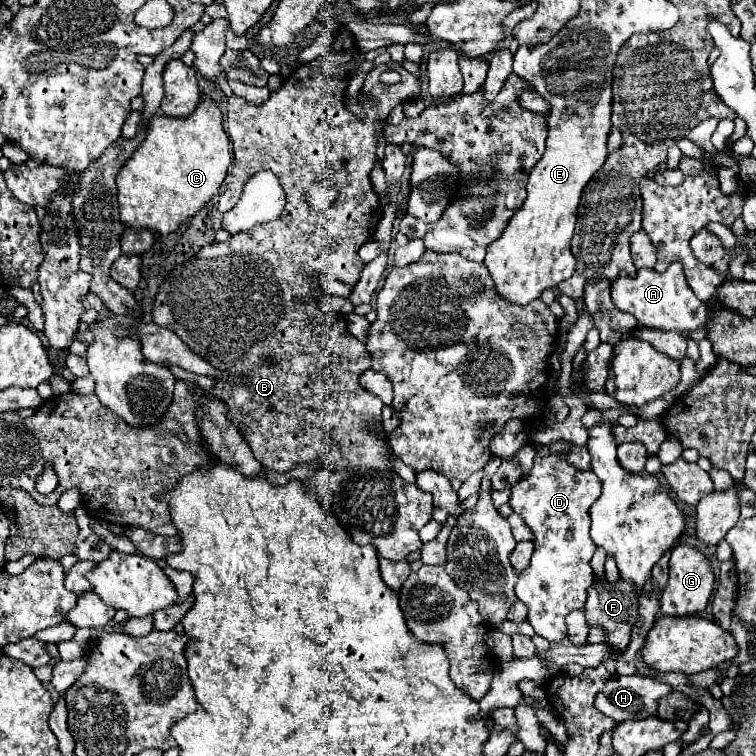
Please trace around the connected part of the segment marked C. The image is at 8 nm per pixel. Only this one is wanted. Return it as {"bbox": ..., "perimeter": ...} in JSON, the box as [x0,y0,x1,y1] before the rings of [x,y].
{"bbox":[117,99,231,237],"perimeter":[[[201,99],[195,113],[185,119],[155,115],[149,135],[117,175],[117,199],[123,225],[147,229],[167,237],[211,201],[231,165],[231,143],[223,131],[221,111],[211,99]]]}

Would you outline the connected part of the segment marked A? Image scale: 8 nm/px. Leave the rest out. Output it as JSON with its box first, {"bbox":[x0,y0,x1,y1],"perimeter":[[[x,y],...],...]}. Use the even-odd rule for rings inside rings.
{"bbox":[611,263,709,333],"perimeter":[[[673,263],[665,273],[657,273],[655,269],[639,269],[635,277],[619,273],[619,277],[611,283],[611,297],[617,309],[637,317],[641,327],[681,333],[703,327],[707,323],[709,309],[703,301],[695,297],[695,293],[687,285],[683,277],[683,267],[679,263]]]}

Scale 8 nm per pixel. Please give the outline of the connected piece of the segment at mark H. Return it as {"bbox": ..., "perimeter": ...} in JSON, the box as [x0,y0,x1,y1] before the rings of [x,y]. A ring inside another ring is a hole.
{"bbox":[595,675,671,723],"perimeter":[[[613,675],[611,681],[595,697],[595,707],[615,719],[617,723],[627,719],[651,717],[657,713],[657,701],[671,693],[671,685],[655,681],[643,675],[619,677]]]}

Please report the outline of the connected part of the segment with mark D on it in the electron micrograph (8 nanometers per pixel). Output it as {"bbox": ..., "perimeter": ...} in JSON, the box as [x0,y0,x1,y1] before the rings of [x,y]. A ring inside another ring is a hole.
{"bbox":[509,453,601,643],"perimeter":[[[557,453],[545,457],[537,455],[531,471],[513,487],[509,501],[513,511],[523,517],[537,537],[531,565],[519,575],[515,593],[517,599],[527,605],[527,619],[535,633],[551,643],[567,639],[565,617],[575,609],[583,609],[587,587],[593,583],[593,569],[589,561],[595,551],[595,543],[589,535],[589,507],[601,495],[601,481],[593,471],[567,467],[571,465],[567,465],[567,461],[563,461],[563,457]],[[555,465],[563,465],[565,471],[557,469]]]}

